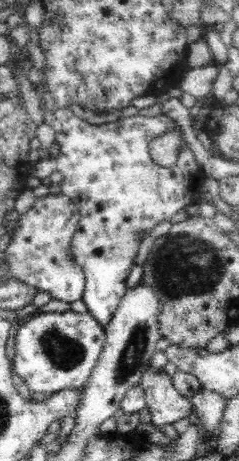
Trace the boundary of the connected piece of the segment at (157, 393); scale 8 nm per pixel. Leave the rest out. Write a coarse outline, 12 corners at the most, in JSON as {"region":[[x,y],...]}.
{"region":[[163,367],[140,384],[156,428],[195,413]]}

